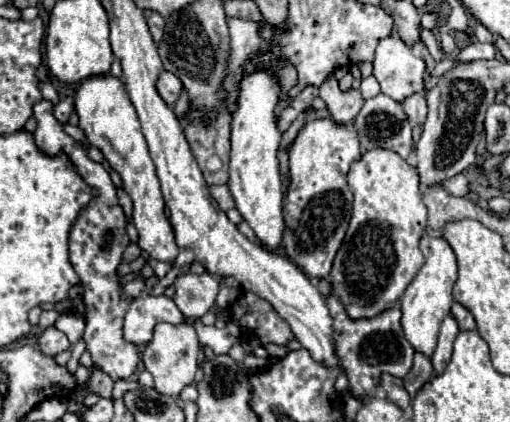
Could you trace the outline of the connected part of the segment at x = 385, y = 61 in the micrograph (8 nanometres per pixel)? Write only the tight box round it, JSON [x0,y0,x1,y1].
[373,37,425,101]

